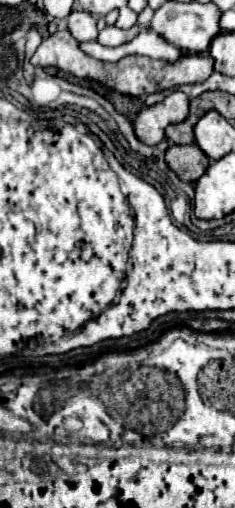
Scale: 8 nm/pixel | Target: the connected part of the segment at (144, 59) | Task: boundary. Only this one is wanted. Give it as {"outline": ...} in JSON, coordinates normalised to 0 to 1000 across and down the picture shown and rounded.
{"outline":[[[289,59],[238,63],[238,67],[204,71],[196,79],[179,79],[162,98],[128,114],[128,122],[145,130],[179,130],[179,134],[221,130],[221,134],[272,138],[323,154],[409,157],[409,161],[426,161],[460,173],[485,173],[536,189],[613,189],[613,185],[715,177],[715,173],[774,169],[774,165],[868,161],[902,146],[902,130],[911,130],[911,118],[894,110],[843,110],[843,106],[791,106],[749,122],[647,118],[630,110],[536,110],[502,122],[434,122],[434,118],[409,118],[409,114],[340,102],[340,87],[306,75],[306,67]]]}

